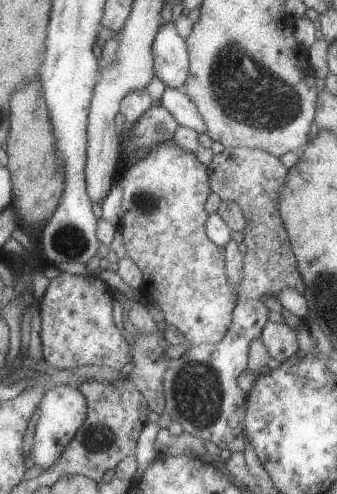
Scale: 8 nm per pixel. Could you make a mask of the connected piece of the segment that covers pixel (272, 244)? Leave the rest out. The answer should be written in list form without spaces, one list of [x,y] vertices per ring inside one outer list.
[[[224,147],[223,150],[214,154],[206,166],[210,192],[215,192],[221,201],[233,201],[239,205],[245,217],[245,226],[242,230],[243,243],[247,253],[243,257],[244,281],[239,291],[237,301],[259,299],[264,293],[276,296],[282,288],[292,288],[303,294],[303,279],[297,272],[296,260],[289,246],[289,238],[285,234],[283,222],[277,212],[277,192],[283,186],[283,180],[288,170],[276,156],[268,152],[247,147]]]

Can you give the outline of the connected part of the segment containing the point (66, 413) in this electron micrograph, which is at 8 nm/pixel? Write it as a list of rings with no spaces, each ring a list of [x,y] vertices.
[[[54,386],[46,389],[39,405],[40,414],[33,428],[33,444],[31,447],[31,465],[37,468],[49,469],[51,464],[55,464],[55,460],[59,458],[59,454],[63,452],[63,448],[71,442],[71,438],[75,436],[75,432],[79,430],[79,426],[83,424],[87,414],[87,405],[85,397],[79,392],[79,389],[73,386]]]

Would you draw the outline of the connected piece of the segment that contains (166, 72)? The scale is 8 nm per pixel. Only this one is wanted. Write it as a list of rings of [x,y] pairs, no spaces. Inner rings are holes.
[[[173,19],[159,26],[157,34],[154,34],[151,42],[151,52],[153,55],[153,74],[162,82],[165,87],[180,89],[183,93],[183,82],[189,72],[188,52],[185,39],[175,30]]]

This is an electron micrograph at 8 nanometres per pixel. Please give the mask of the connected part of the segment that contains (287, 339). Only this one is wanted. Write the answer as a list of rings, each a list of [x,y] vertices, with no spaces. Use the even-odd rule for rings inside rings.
[[[267,321],[261,330],[260,339],[270,358],[280,363],[298,350],[295,332],[286,323]]]

